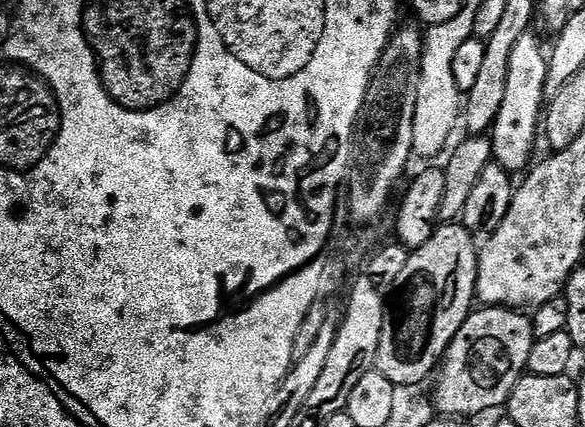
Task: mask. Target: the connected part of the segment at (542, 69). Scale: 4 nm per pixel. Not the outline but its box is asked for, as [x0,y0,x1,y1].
[490,32,548,176]

